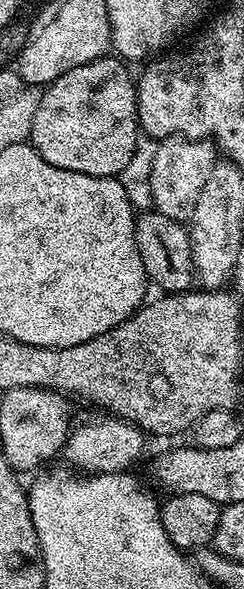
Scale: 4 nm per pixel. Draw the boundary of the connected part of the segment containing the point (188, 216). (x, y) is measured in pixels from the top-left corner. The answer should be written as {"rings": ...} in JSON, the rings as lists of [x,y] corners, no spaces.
{"rings":[[[179,136],[163,139],[154,152],[153,172],[150,174],[154,209],[162,212],[162,216],[170,216],[170,220],[191,223],[198,196],[216,161],[218,151],[211,141]]]}

